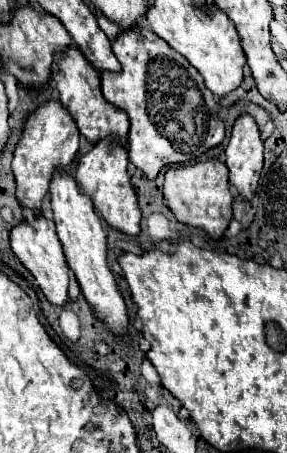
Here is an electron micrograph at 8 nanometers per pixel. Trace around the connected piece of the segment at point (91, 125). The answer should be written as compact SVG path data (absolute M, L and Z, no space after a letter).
M68 47L62 53L54 55L52 77L56 79L56 87L58 87L62 105L70 111L80 133L86 135L86 139L96 143L104 137L116 135L120 139L120 143L126 141L128 127L130 127L128 115L104 99L104 95L100 91L100 73L92 67L92 63L88 63L88 59L84 59L84 53L78 47Z

